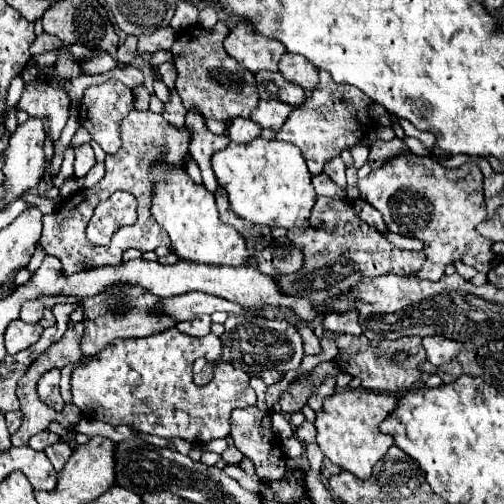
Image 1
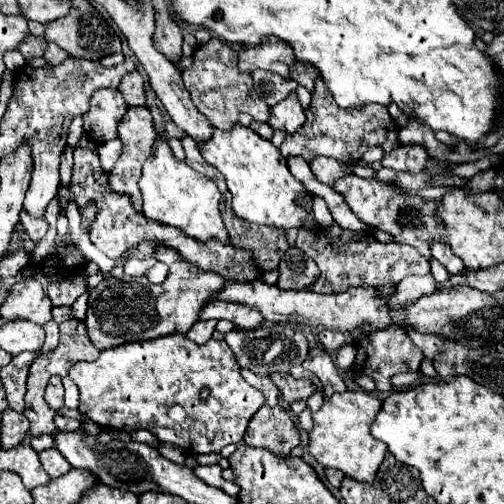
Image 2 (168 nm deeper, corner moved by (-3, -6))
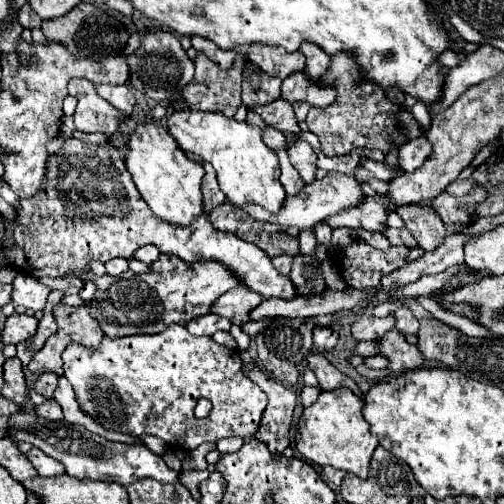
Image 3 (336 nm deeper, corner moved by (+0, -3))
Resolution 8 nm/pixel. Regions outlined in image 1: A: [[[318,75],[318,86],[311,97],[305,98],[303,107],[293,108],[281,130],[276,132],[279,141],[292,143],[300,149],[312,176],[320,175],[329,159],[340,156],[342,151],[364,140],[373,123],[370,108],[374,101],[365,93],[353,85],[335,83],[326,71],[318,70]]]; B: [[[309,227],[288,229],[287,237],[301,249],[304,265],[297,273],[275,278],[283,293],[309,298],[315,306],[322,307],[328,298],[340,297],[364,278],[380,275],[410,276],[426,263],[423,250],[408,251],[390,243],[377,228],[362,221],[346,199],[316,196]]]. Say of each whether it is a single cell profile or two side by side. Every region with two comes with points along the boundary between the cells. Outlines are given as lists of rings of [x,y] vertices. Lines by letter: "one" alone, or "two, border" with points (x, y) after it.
A: one
B: one

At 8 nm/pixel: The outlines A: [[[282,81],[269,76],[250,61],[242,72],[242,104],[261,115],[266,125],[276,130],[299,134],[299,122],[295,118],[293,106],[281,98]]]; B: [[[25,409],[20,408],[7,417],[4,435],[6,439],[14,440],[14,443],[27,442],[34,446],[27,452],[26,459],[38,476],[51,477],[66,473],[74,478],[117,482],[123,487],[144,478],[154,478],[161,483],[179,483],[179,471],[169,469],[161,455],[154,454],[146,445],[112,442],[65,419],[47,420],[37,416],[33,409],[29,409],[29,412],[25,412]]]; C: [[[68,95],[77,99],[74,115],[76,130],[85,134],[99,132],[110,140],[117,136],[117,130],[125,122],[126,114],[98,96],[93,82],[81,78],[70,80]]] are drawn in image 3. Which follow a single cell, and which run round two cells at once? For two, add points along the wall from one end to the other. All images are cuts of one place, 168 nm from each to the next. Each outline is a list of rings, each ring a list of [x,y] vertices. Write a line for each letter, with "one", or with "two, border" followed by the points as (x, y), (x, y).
A: two, border (280, 97), (267, 103), (254, 109)
B: two, border (34, 448), (36, 447), (54, 458), (64, 468), (65, 472)
C: one

